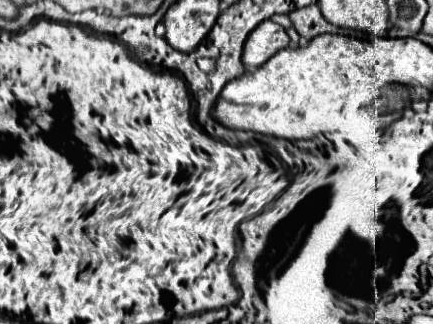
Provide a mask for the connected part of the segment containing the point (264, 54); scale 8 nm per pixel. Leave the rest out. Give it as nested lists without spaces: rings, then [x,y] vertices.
[[[264,20],[246,38],[242,62],[248,70],[256,70],[286,46],[290,46],[286,30],[272,20]]]

